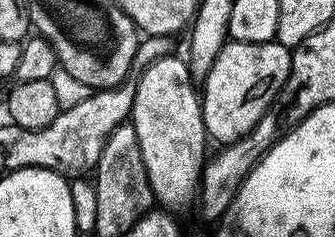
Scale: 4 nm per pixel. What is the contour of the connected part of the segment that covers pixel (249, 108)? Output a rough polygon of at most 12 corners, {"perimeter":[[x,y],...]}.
{"perimeter":[[226,41],[203,83],[206,135],[232,144],[270,113],[292,59]]}

